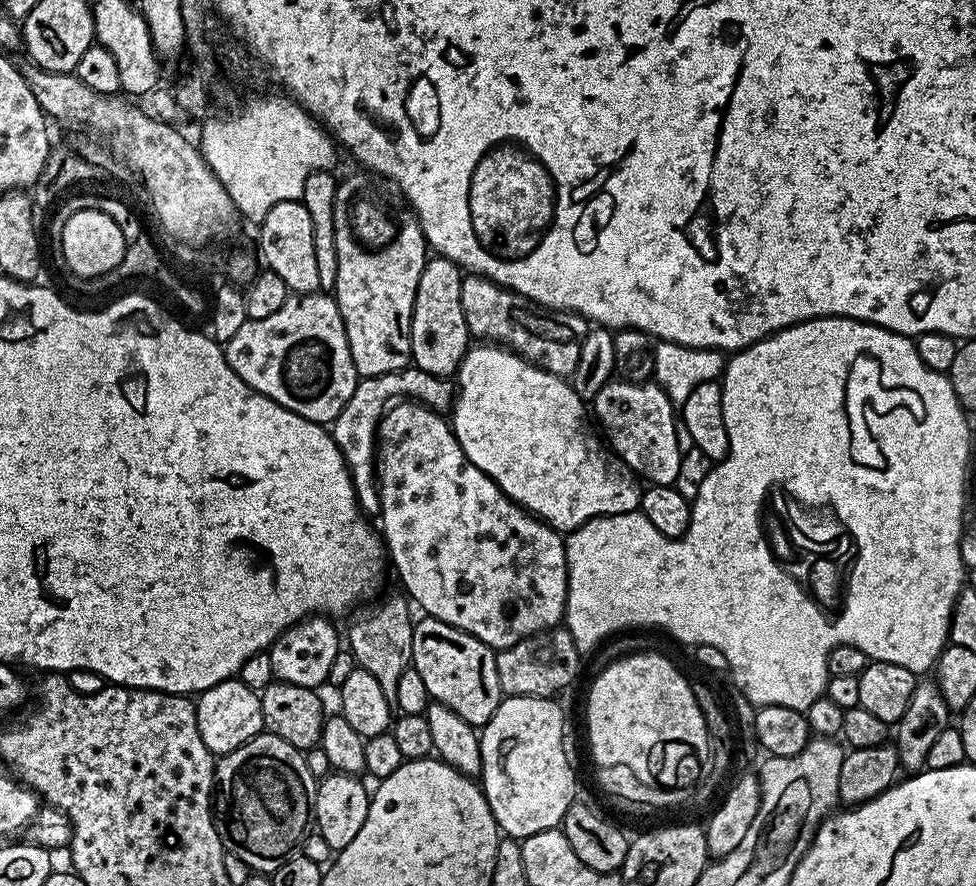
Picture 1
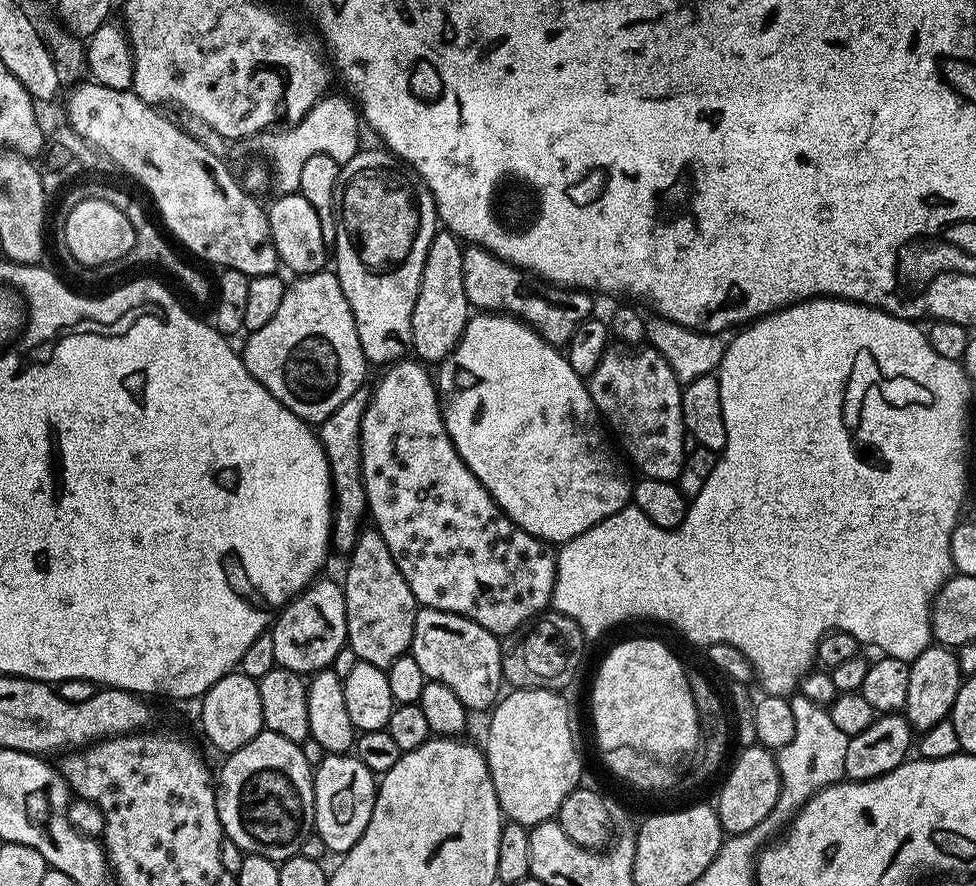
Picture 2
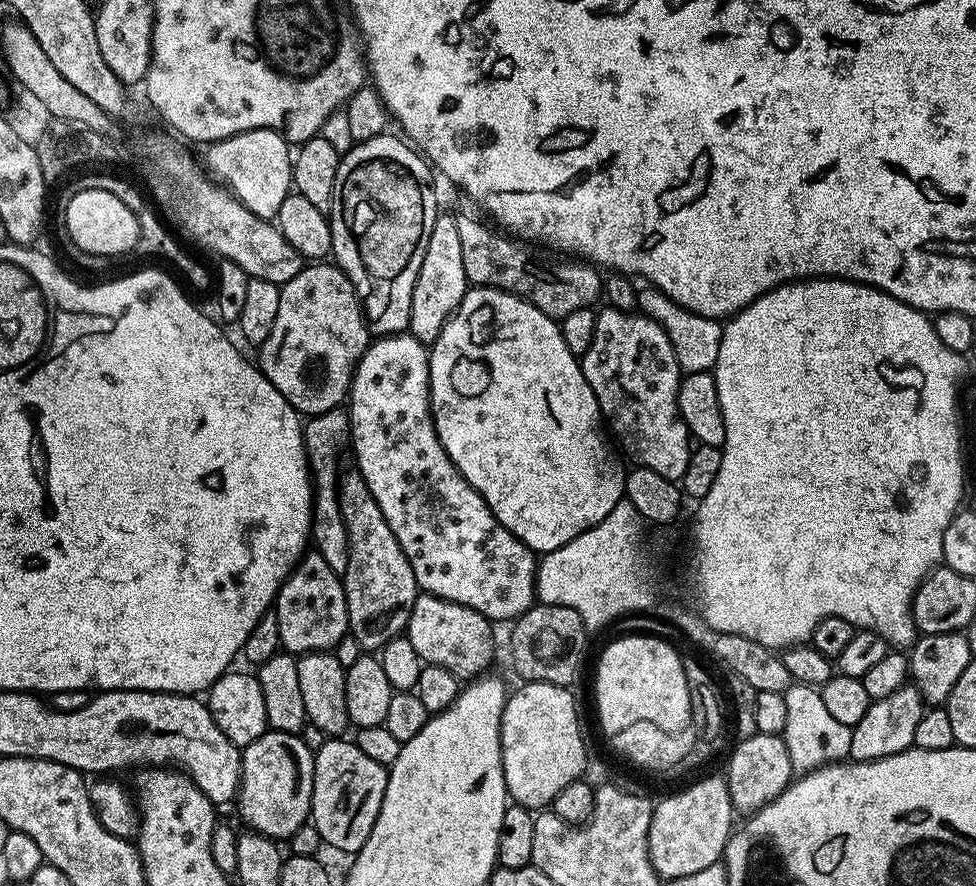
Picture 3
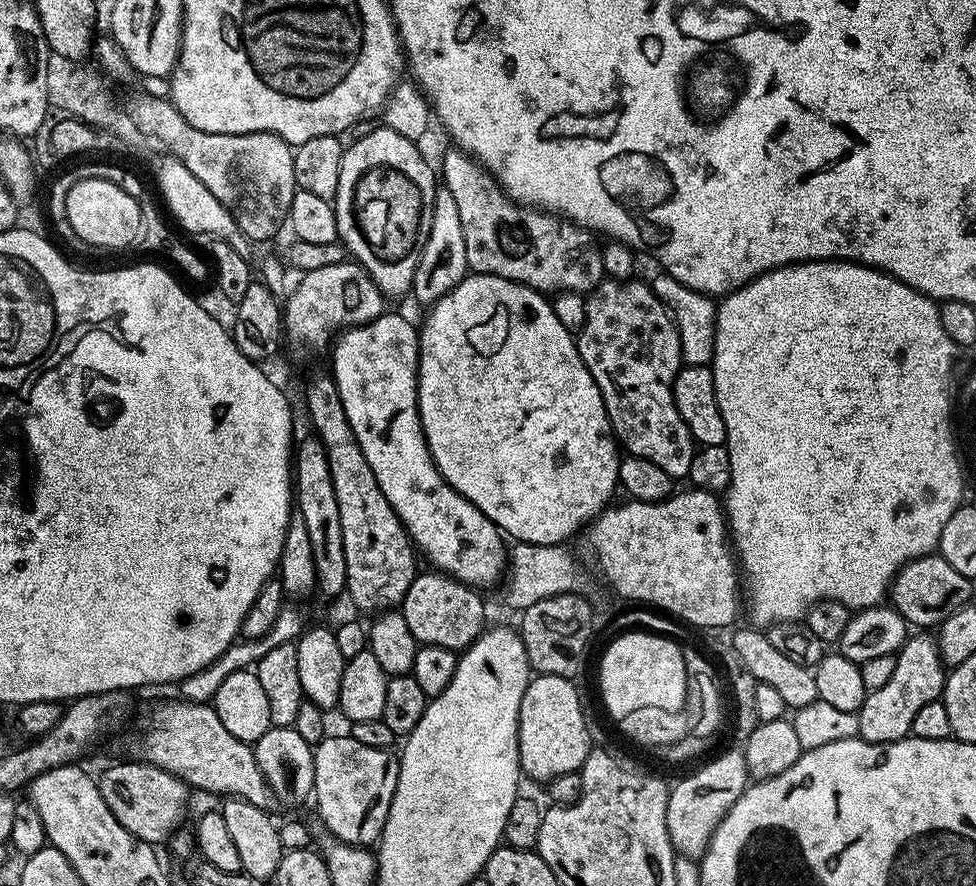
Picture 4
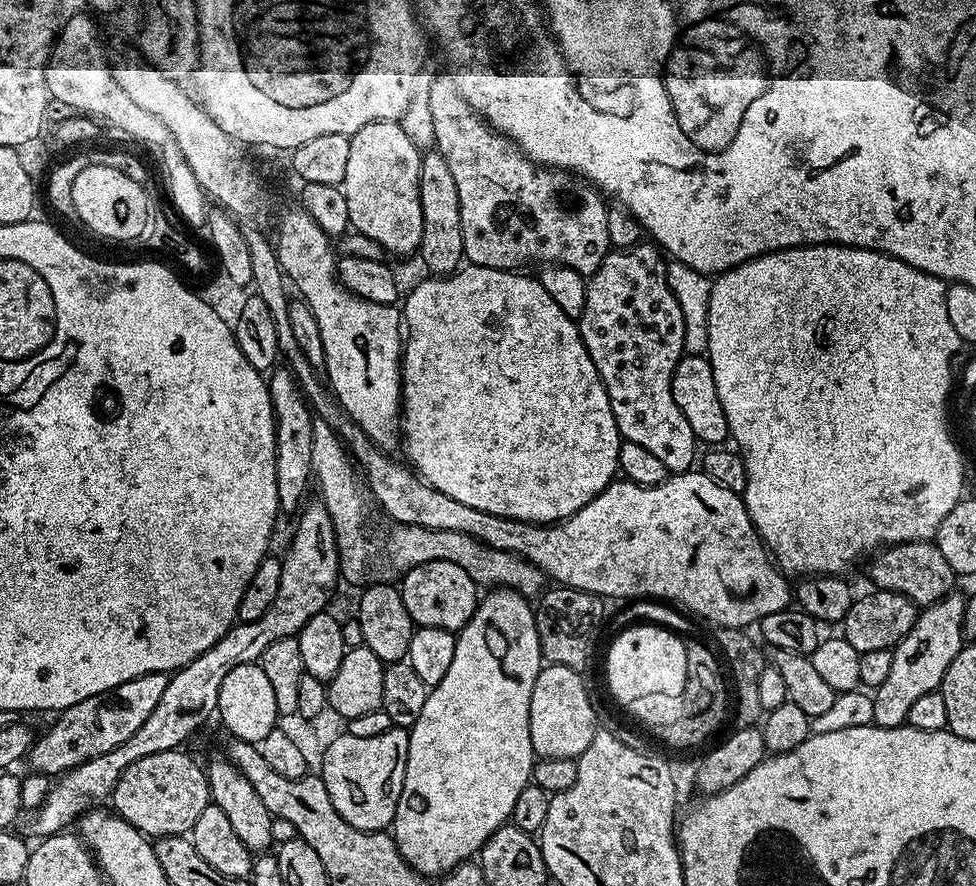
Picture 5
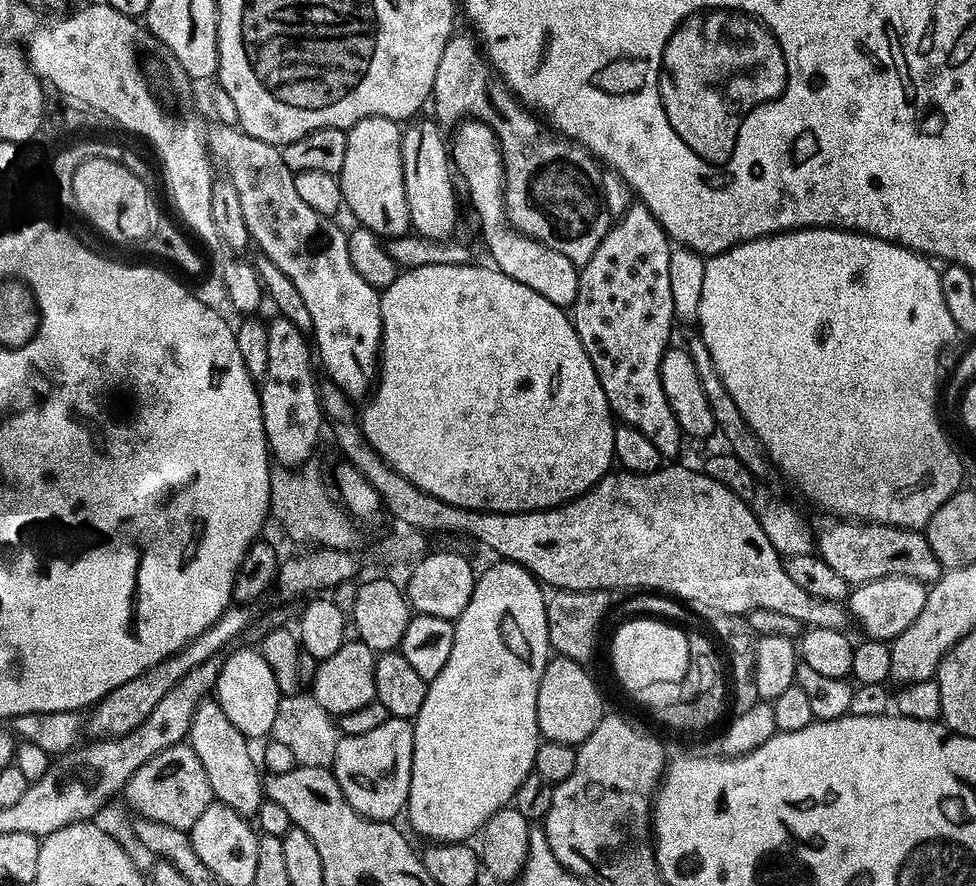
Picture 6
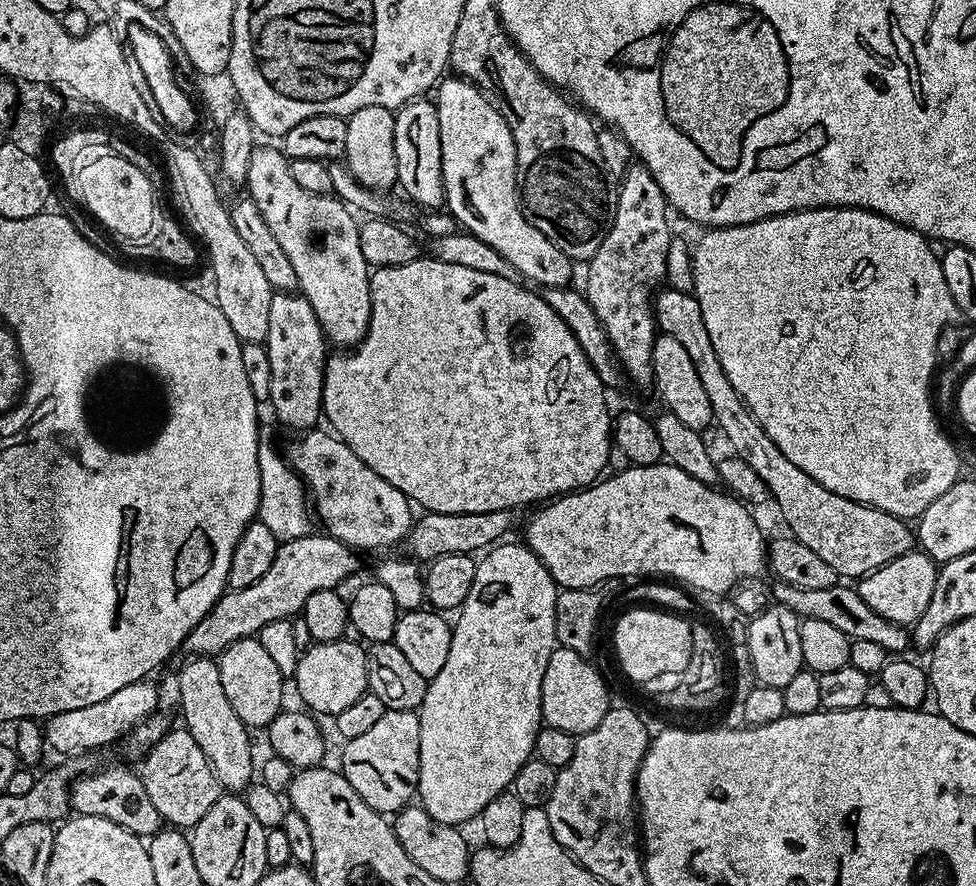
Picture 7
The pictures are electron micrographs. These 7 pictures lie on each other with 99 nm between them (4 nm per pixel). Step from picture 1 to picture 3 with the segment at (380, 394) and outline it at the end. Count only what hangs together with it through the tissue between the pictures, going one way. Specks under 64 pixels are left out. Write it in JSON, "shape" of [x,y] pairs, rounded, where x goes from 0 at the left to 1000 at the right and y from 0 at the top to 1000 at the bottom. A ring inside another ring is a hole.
{"shape":[[[351,459],[339,460],[310,475],[311,511],[316,518],[316,530],[320,538],[322,563],[320,567],[319,613],[323,622],[334,630],[338,643],[351,648],[359,634],[359,616],[355,594],[348,574],[348,514],[359,497],[359,470]]]}

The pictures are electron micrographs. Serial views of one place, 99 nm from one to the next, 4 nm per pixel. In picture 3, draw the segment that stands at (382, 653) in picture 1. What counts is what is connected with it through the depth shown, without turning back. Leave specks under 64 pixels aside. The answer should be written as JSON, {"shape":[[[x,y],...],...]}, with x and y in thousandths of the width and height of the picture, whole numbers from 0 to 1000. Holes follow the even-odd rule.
{"shape":[[[367,530],[360,532],[348,534],[348,574],[359,616],[359,634],[350,648],[357,711],[370,733],[388,734],[417,710],[428,665],[424,643],[420,643],[420,634],[416,634],[416,625],[412,625],[412,616],[408,616],[408,607],[400,598],[400,589],[391,585],[379,549],[375,549]]]}

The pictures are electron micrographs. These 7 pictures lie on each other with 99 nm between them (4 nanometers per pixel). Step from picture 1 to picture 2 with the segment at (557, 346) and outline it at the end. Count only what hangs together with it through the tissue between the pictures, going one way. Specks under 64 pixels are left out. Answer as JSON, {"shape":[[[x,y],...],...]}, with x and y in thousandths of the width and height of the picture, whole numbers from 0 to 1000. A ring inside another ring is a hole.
{"shape":[[[480,278],[473,287],[473,323],[485,349],[514,352],[545,367],[554,381],[571,391],[581,389],[592,366],[608,356],[607,339],[593,325],[559,323],[558,317],[529,302],[497,280]]]}

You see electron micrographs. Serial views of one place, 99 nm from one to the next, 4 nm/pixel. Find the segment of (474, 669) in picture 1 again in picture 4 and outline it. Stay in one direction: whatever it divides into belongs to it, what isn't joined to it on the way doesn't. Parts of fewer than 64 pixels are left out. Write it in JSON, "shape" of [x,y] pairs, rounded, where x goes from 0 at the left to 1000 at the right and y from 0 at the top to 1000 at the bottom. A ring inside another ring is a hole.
{"shape":[[[446,643],[431,644],[420,657],[420,666],[416,666],[412,690],[416,698],[416,707],[420,707],[420,716],[424,716],[427,728],[455,729],[470,737],[480,731],[497,712],[496,677],[491,667],[483,659],[466,655]]]}

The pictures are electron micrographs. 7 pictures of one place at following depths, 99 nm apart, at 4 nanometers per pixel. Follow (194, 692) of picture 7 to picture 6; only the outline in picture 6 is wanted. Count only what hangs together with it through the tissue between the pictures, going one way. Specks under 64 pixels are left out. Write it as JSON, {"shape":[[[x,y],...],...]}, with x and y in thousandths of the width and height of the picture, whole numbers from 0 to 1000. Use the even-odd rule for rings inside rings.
{"shape":[[[210,788],[201,798],[199,810],[196,812],[192,839],[203,851],[203,860],[207,860],[207,869],[211,869],[211,879],[215,881],[218,900],[224,906],[236,910],[236,914],[240,914],[246,921],[261,922],[264,910],[268,910],[268,905],[273,902],[263,854],[262,858],[258,854],[254,842],[255,834],[236,815],[236,810],[232,809],[219,788]]]}

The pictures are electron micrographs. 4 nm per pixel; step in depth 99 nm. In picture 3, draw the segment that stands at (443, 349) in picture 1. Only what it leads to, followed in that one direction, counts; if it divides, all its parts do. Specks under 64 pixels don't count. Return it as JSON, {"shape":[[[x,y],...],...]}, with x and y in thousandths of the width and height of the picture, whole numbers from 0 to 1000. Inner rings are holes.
{"shape":[[[448,243],[445,260],[441,260],[441,273],[436,273],[436,287],[432,287],[432,305],[428,305],[428,314],[424,318],[418,374],[434,389],[444,388],[449,377],[453,377],[453,368],[480,331],[481,324],[477,300],[473,300],[473,272],[469,265],[467,244]]]}

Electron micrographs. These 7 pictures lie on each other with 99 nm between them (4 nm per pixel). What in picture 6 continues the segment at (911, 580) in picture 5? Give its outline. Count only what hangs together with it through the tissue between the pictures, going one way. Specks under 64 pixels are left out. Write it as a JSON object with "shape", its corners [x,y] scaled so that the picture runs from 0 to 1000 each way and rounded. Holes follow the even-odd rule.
{"shape":[[[857,585],[851,588],[853,591],[845,594],[835,606],[834,614],[838,625],[851,639],[863,652],[867,652],[870,661],[886,659],[900,652],[909,650],[927,650],[944,655],[949,661],[958,659],[965,644],[957,621],[953,621],[953,612],[946,599],[938,596],[921,596],[911,591],[891,591],[868,585]]]}

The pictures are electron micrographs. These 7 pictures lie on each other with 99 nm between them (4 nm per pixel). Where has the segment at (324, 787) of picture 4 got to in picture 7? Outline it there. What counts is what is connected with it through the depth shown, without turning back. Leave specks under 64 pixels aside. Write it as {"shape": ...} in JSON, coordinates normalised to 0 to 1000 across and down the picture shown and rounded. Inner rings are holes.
{"shape":[[[395,801],[380,824],[356,836],[348,870],[355,883],[367,892],[367,901],[371,901],[375,910],[390,919],[405,919],[423,906],[427,897],[431,833],[429,802]]]}

